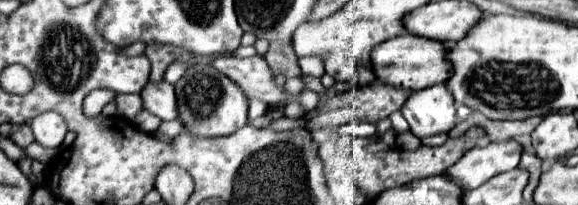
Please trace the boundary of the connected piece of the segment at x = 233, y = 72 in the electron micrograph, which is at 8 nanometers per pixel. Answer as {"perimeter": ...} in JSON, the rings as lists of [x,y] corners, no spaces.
{"perimeter":[[[219,56],[211,62],[211,66],[217,68],[227,78],[231,78],[249,100],[257,98],[267,106],[297,102],[307,114],[313,112],[319,102],[319,94],[311,90],[303,90],[299,94],[287,94],[283,86],[277,86],[273,80],[273,72],[263,56],[253,56],[253,58]]]}

